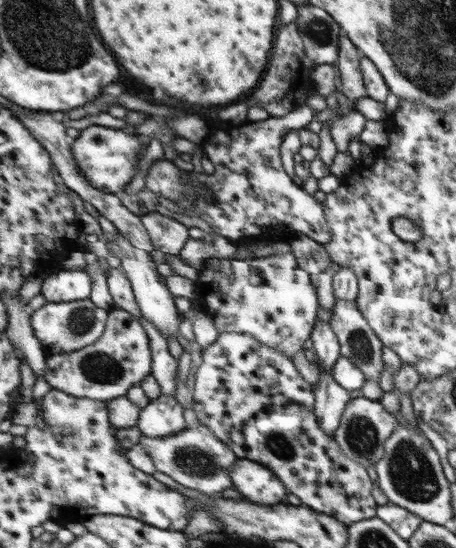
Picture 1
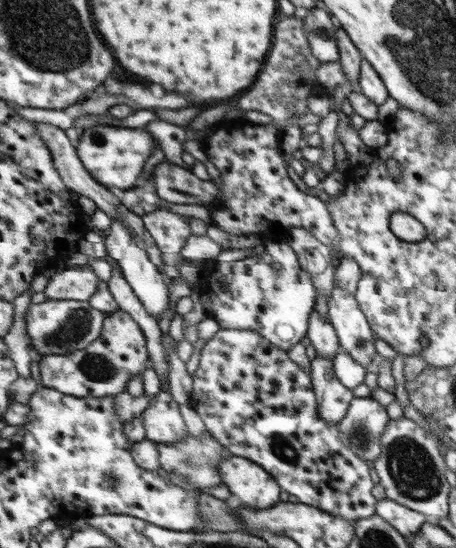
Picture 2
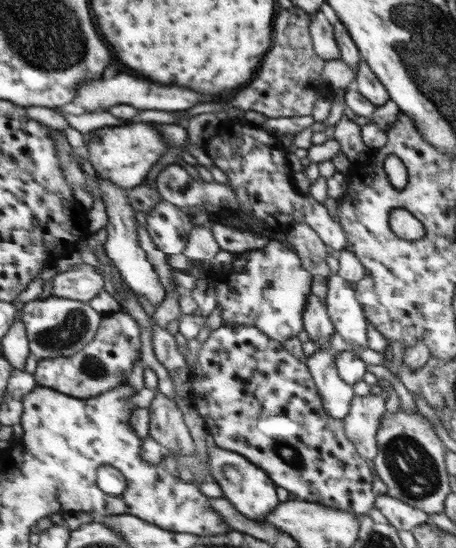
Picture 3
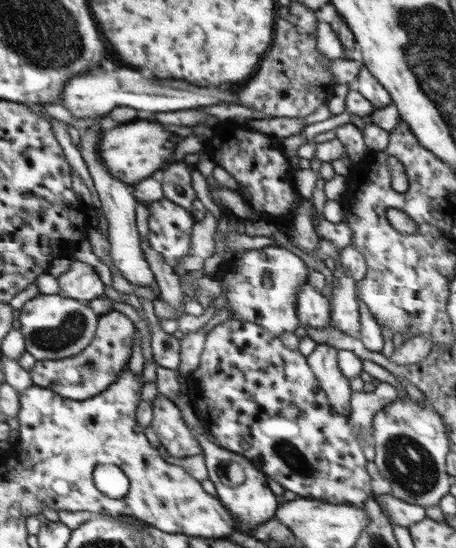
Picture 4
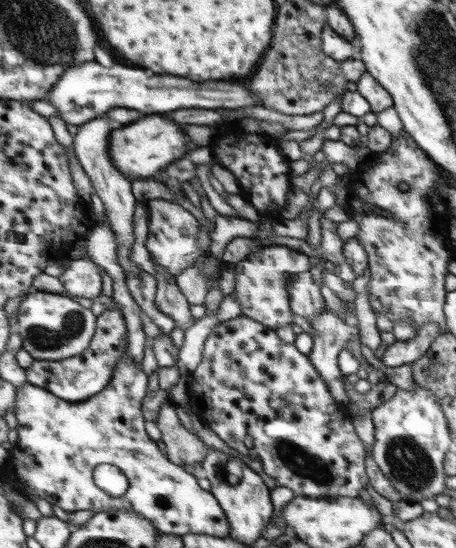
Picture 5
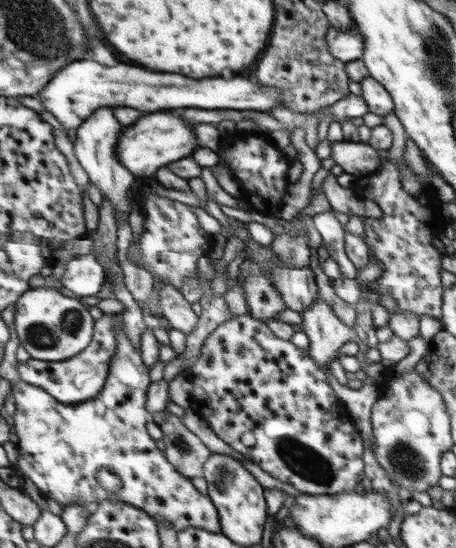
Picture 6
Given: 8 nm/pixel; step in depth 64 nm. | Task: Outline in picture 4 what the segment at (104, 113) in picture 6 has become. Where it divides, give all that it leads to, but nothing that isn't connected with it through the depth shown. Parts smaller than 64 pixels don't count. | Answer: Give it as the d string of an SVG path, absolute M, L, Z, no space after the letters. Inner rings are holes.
M93 125L93 127L87 129L81 136L81 148L84 148L84 151L80 154L102 200L103 213L108 221L109 241L111 241L110 255L114 260L115 266L121 272L121 276L134 286L150 286L154 296L159 299L162 290L158 285L154 270L151 268L150 262L146 259L146 254L142 249L141 234L137 230L137 222L135 222L135 210L137 210L139 201L133 195L131 185L115 179L111 175L109 167L101 159L101 151L98 150L104 130L105 128L101 127L101 125Z

